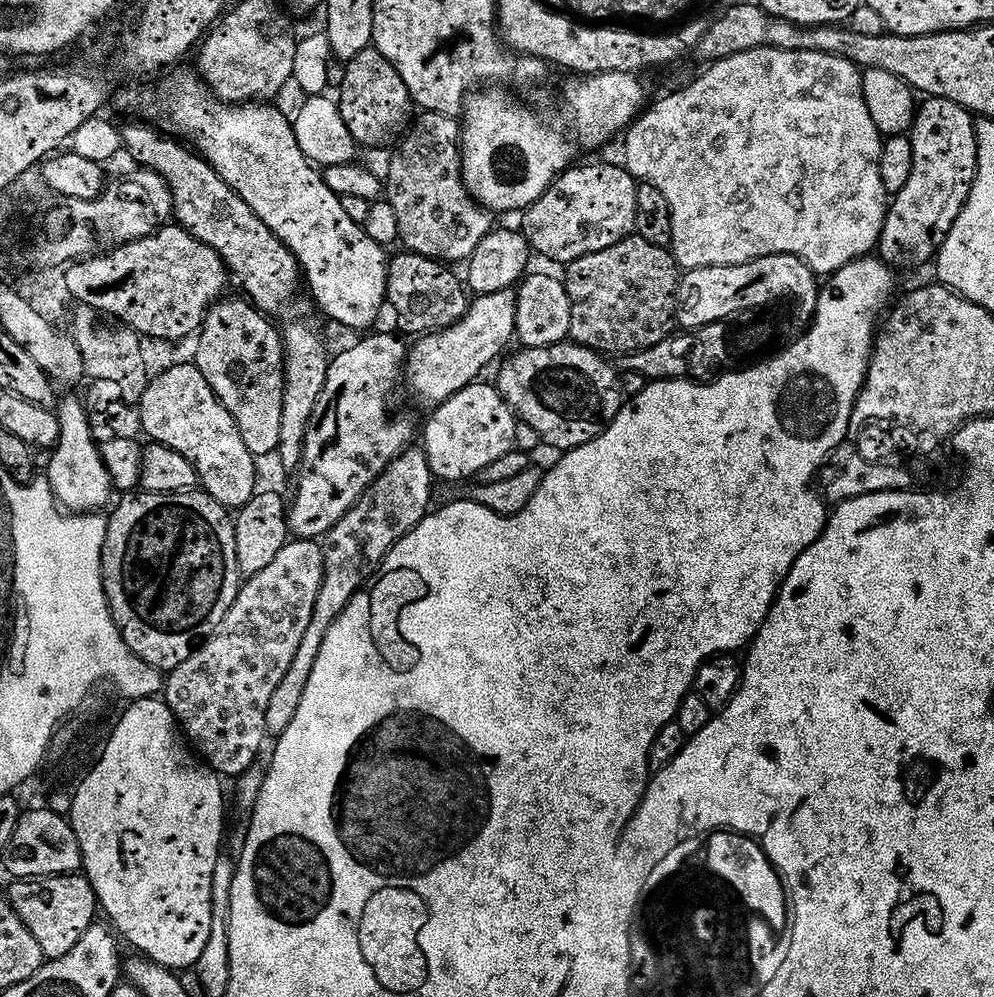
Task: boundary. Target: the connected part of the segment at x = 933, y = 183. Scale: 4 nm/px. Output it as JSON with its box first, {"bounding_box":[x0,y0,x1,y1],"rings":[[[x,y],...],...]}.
{"bounding_box":[878,98,978,268],"rings":[[[928,98],[919,105],[916,113],[916,121],[912,123],[912,131],[910,139],[912,139],[912,169],[908,172],[908,181],[900,188],[900,193],[895,193],[894,199],[891,201],[888,217],[884,223],[884,229],[880,235],[880,243],[878,245],[879,259],[887,262],[889,265],[897,266],[901,264],[904,268],[920,268],[923,264],[931,265],[937,252],[940,251],[944,245],[944,239],[950,234],[950,230],[954,226],[954,222],[958,222],[958,214],[962,214],[965,202],[968,201],[968,195],[972,189],[972,183],[976,177],[976,167],[978,166],[978,146],[976,145],[976,120],[973,113],[969,112],[967,108],[958,106],[949,100],[937,100],[935,98]]]}

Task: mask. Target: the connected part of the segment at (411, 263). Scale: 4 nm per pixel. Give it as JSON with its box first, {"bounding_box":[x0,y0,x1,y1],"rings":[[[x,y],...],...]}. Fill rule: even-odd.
{"bounding_box":[387,250,470,336],"rings":[[[407,250],[401,253],[394,256],[389,265],[387,298],[390,308],[398,314],[396,320],[401,329],[398,330],[421,336],[458,323],[470,307],[463,281],[459,281],[454,274],[449,275],[449,267],[441,261],[427,259]]]}

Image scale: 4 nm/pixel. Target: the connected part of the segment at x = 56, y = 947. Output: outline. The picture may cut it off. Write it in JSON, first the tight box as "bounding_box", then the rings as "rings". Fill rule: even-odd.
{"bounding_box":[7,874,98,961],"rings":[[[73,874],[71,876],[41,876],[35,880],[21,880],[7,889],[8,900],[12,903],[14,911],[20,916],[22,922],[29,928],[30,934],[37,939],[38,945],[44,951],[49,961],[62,958],[77,946],[82,936],[97,923],[98,901],[96,892],[87,876]]]}

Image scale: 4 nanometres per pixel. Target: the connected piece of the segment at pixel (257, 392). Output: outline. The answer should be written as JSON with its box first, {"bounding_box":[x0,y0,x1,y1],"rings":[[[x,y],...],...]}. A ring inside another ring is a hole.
{"bounding_box":[194,299,284,458],"rings":[[[247,299],[224,300],[221,304],[213,303],[208,309],[208,317],[198,333],[196,357],[194,363],[214,390],[214,394],[230,410],[246,450],[257,458],[263,458],[277,451],[280,446],[282,430],[282,402],[284,401],[284,341],[279,327],[271,324],[269,317],[253,306]]]}

